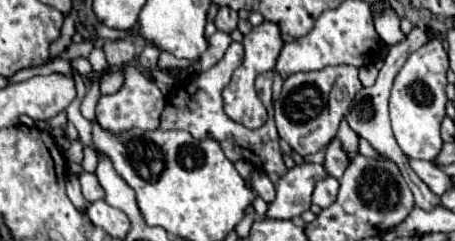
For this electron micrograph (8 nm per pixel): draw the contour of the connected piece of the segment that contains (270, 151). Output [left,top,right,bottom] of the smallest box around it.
[161,43,287,183]

